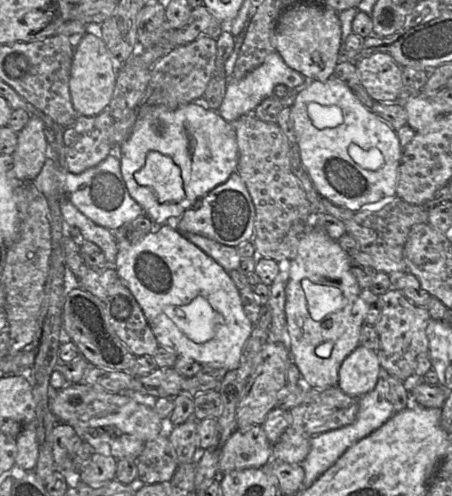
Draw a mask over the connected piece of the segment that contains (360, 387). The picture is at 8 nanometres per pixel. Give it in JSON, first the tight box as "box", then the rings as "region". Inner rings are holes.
{"box":[337,345,380,398],"region":[[[358,345],[341,364],[337,386],[344,393],[359,398],[375,388],[380,372],[377,352]]]}

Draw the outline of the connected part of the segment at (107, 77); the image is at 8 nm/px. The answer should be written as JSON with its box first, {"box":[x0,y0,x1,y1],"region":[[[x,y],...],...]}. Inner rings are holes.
{"box":[69,28,117,116],"region":[[[98,28],[86,33],[75,48],[69,80],[72,104],[78,115],[93,116],[107,110],[116,83],[117,67],[105,42],[99,37]]]}

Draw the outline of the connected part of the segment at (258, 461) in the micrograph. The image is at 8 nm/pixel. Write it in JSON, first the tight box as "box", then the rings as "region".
{"box":[219,425,272,475],"region":[[[260,425],[236,429],[224,444],[219,475],[234,470],[261,468],[272,459],[272,445]]]}

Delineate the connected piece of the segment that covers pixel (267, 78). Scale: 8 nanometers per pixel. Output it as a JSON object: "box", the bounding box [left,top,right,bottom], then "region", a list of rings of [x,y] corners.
{"box":[217,51,310,123],"region":[[[277,51],[272,52],[266,57],[261,65],[247,73],[243,78],[230,78],[228,80],[224,99],[217,112],[226,121],[234,123],[245,114],[253,114],[255,108],[263,100],[273,96],[276,85],[284,84],[288,89],[293,89],[309,81],[310,80],[301,73],[290,68]]]}

